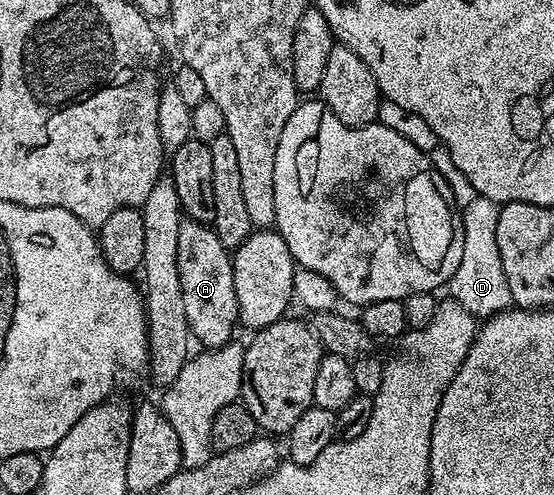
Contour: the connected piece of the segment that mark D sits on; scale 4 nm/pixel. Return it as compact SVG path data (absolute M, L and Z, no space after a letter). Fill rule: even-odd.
M477 197L462 207L462 261L450 280L450 295L477 317L496 315L513 306L510 285L506 285L506 273L502 269L502 257L498 253L500 208L501 204L483 197Z

